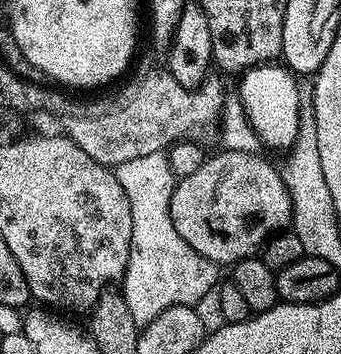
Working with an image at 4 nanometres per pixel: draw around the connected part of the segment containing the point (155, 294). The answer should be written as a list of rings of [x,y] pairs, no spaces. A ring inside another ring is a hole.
[[[164,153],[127,160],[127,164],[116,166],[115,173],[131,208],[131,252],[127,256],[123,293],[135,324],[142,328],[164,309],[173,305],[196,307],[209,293],[210,297],[219,282],[219,266],[196,254],[191,244],[175,232],[169,211],[175,177]]]

